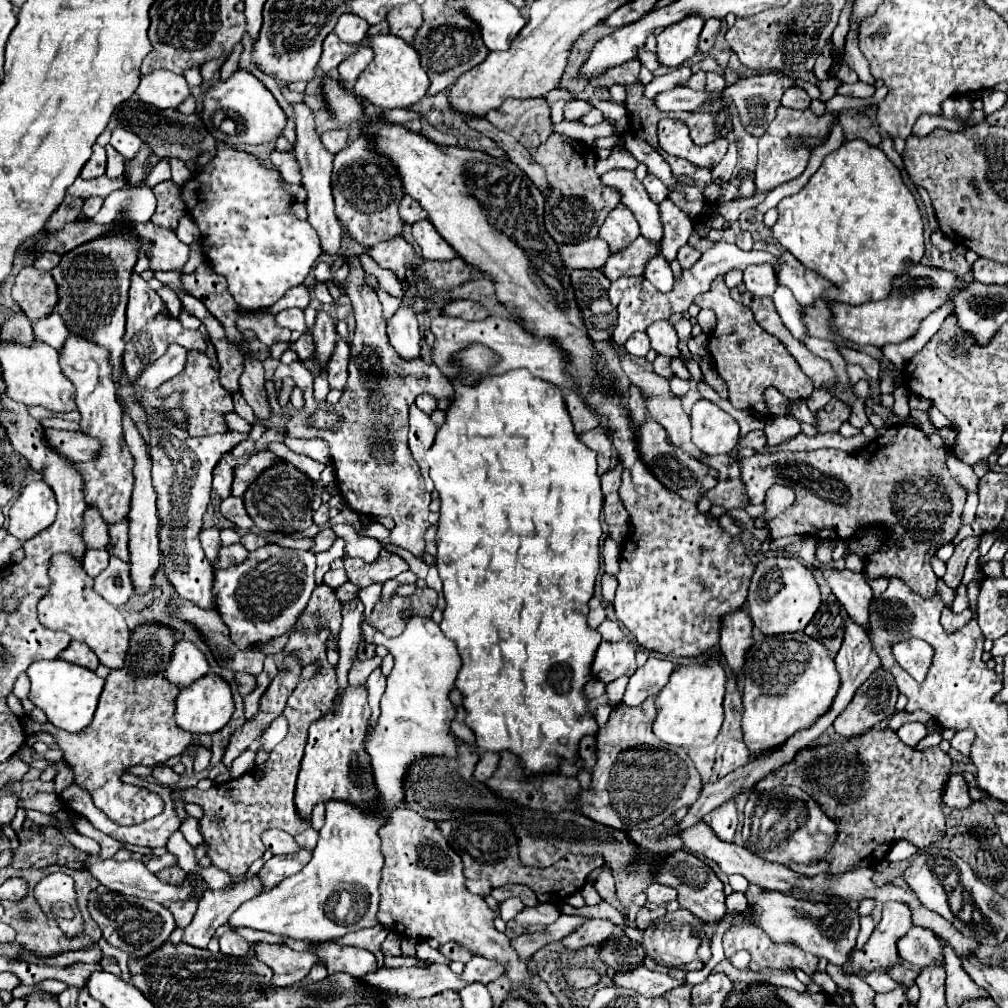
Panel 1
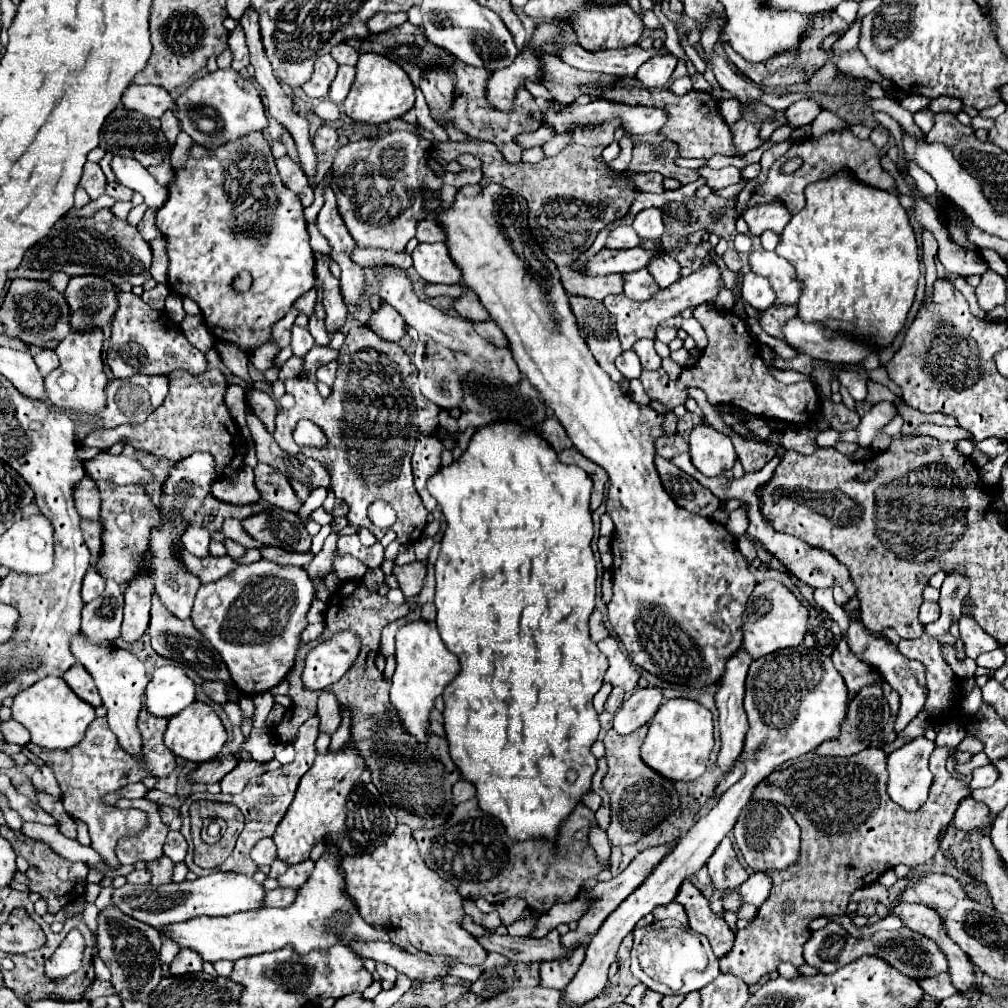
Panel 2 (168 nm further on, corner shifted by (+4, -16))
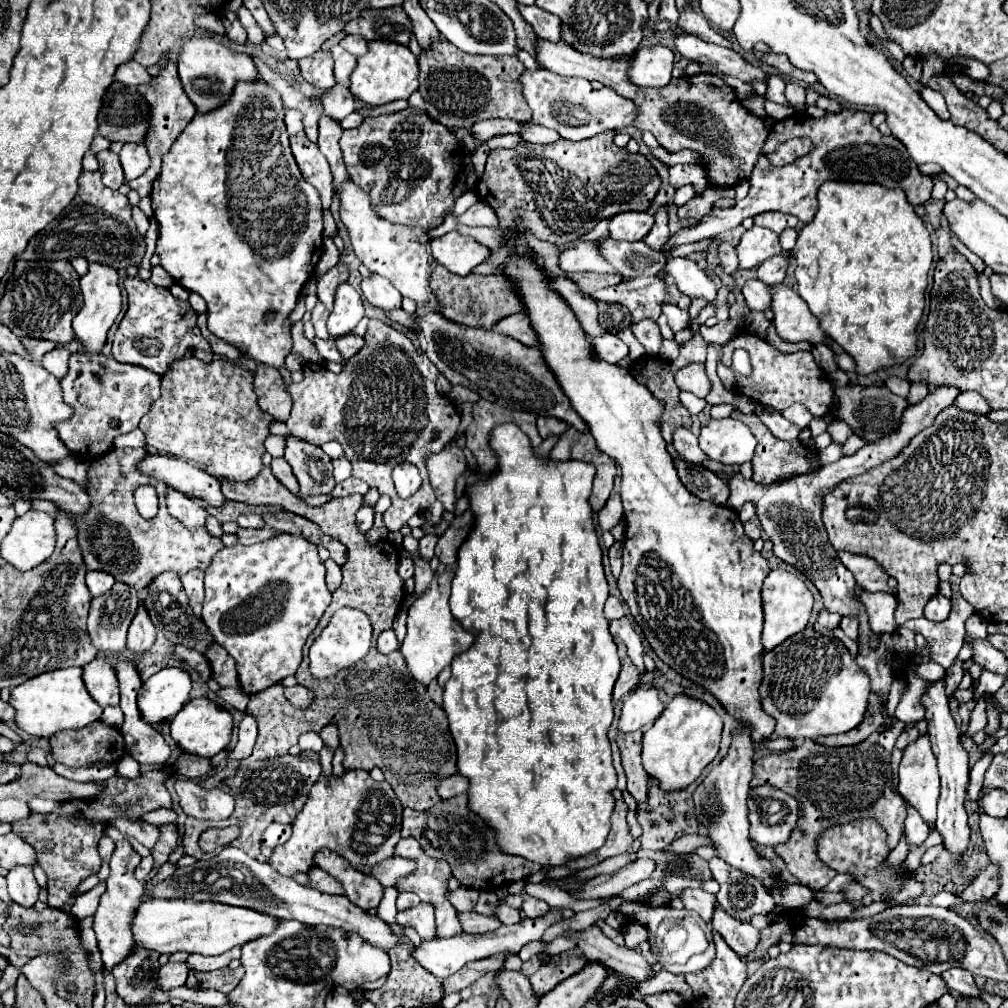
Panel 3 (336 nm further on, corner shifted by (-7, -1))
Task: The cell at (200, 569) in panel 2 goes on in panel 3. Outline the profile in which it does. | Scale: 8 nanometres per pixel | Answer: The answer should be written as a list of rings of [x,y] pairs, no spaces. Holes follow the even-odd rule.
[[[114,449],[108,457],[92,461],[90,467],[90,489],[92,513],[88,517],[76,517],[80,525],[80,547],[88,571],[112,573],[116,581],[126,581],[138,591],[144,591],[160,573],[172,571],[184,575],[192,569],[206,569],[212,557],[224,549],[218,537],[212,537],[206,529],[188,529],[168,513],[166,495],[162,481],[140,475],[136,461],[148,453],[146,449]],[[140,485],[154,485],[160,495],[160,511],[152,519],[144,519],[134,505],[134,491]]]

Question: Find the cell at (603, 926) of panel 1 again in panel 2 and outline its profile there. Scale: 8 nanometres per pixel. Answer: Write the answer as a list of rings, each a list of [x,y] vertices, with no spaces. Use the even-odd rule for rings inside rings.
[[[577,948],[577,952],[561,962],[541,962],[539,966],[539,976],[543,988],[553,988],[553,990],[563,990],[579,970],[581,962],[585,958],[585,948]]]

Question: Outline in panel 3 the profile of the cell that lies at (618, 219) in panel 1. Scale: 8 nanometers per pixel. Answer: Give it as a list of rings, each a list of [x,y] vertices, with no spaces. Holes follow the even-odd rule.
[[[626,211],[610,219],[610,237],[616,241],[640,241],[648,235],[654,217],[646,211]]]

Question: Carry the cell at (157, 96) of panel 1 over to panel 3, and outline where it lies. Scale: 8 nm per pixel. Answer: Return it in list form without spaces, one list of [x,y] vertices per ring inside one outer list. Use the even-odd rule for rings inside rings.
[[[128,61],[124,65],[120,65],[120,69],[116,71],[116,79],[128,87],[138,87],[144,83],[152,81],[152,75],[136,61]]]

